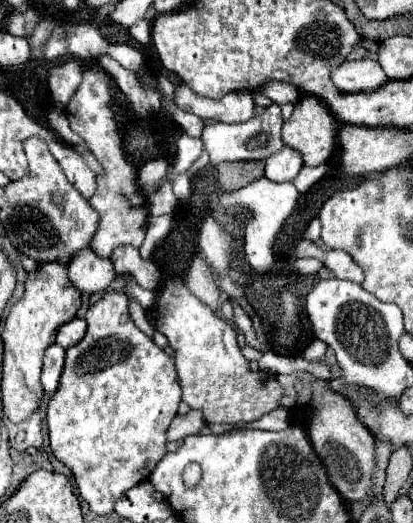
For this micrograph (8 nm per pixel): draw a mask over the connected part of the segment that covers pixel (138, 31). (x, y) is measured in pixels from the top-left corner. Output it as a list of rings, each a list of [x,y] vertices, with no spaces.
[[[148,19],[136,21],[134,27],[132,27],[132,37],[134,37],[140,45],[148,45],[148,43],[150,43],[150,21],[148,21]]]

